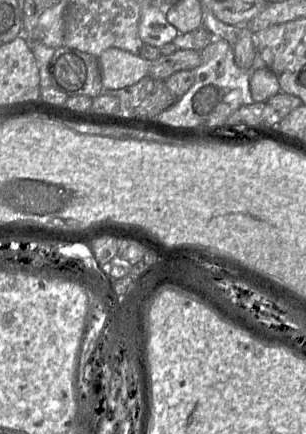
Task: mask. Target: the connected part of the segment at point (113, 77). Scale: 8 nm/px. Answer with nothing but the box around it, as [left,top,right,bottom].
[98,47,150,89]

